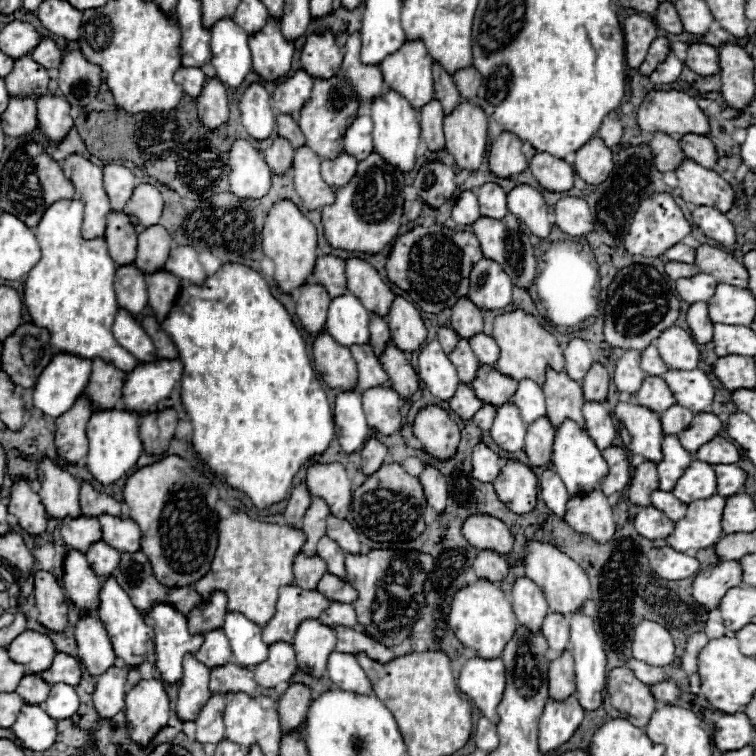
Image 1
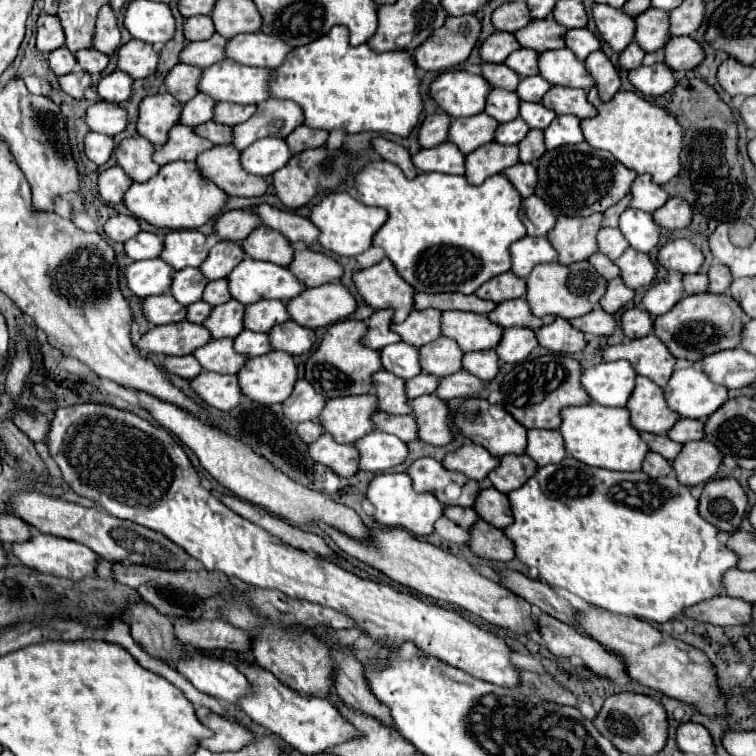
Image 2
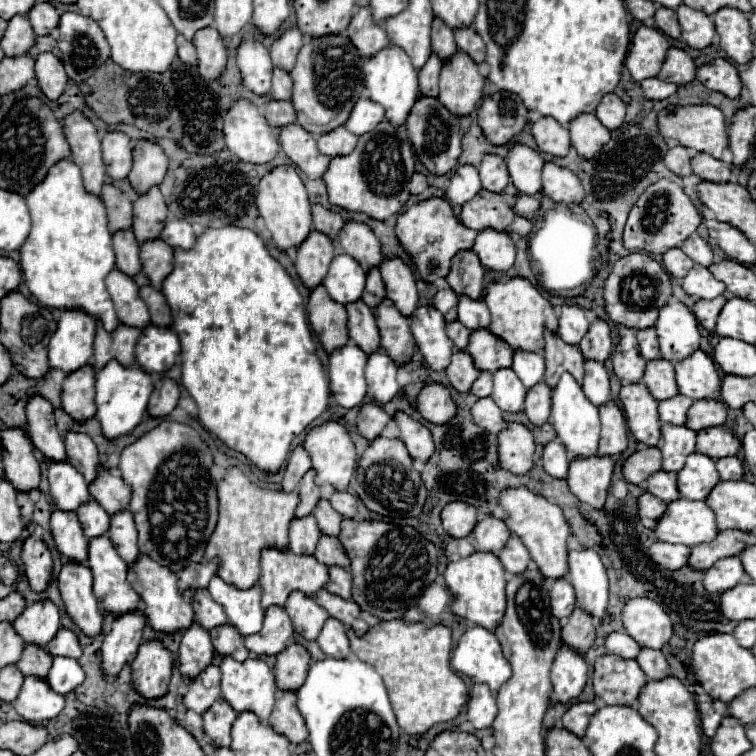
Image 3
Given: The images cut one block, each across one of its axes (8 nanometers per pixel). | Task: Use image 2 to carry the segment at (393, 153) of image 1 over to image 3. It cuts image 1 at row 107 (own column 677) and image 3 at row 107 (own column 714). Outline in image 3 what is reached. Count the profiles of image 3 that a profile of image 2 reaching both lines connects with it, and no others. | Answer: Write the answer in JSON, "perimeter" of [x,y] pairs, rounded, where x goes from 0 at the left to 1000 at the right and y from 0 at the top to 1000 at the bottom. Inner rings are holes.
{"perimeter":[[[516,58],[513,63],[505,63],[497,74],[484,77],[484,82],[481,82],[481,114],[484,114],[481,128],[497,132],[511,146],[511,156],[521,167],[537,164],[540,148],[542,148],[545,138],[550,135],[556,119],[553,119],[553,95],[548,93],[542,74],[532,63]]]}

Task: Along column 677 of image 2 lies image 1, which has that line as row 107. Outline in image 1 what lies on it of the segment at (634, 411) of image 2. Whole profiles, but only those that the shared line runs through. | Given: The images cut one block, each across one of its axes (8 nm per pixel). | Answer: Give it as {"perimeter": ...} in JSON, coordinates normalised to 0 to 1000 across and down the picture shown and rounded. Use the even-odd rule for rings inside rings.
{"perimeter":[[[534,56],[529,69],[508,77],[503,95],[508,101],[511,119],[534,127],[550,146],[574,130],[571,77],[558,56]]]}

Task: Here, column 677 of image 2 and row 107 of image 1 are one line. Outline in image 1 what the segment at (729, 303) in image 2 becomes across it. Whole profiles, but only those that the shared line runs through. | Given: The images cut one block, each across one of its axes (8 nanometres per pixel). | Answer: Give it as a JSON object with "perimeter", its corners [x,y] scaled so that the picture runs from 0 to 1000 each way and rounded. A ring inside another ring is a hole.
{"perimeter":[[[437,103],[437,106],[418,106],[413,116],[413,127],[407,138],[397,148],[394,167],[402,175],[405,193],[413,196],[426,212],[442,212],[452,198],[452,183],[466,159],[474,153],[474,135],[460,111],[455,111],[452,103]]]}

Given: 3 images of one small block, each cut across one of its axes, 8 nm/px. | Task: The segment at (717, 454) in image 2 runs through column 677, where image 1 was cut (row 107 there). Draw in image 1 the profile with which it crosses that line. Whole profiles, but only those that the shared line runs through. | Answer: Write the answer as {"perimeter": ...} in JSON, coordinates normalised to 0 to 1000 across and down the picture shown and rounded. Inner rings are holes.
{"perimeter":[[[614,132],[595,153],[587,153],[587,180],[590,201],[601,206],[606,222],[630,228],[638,220],[646,193],[646,156],[632,140]]]}

